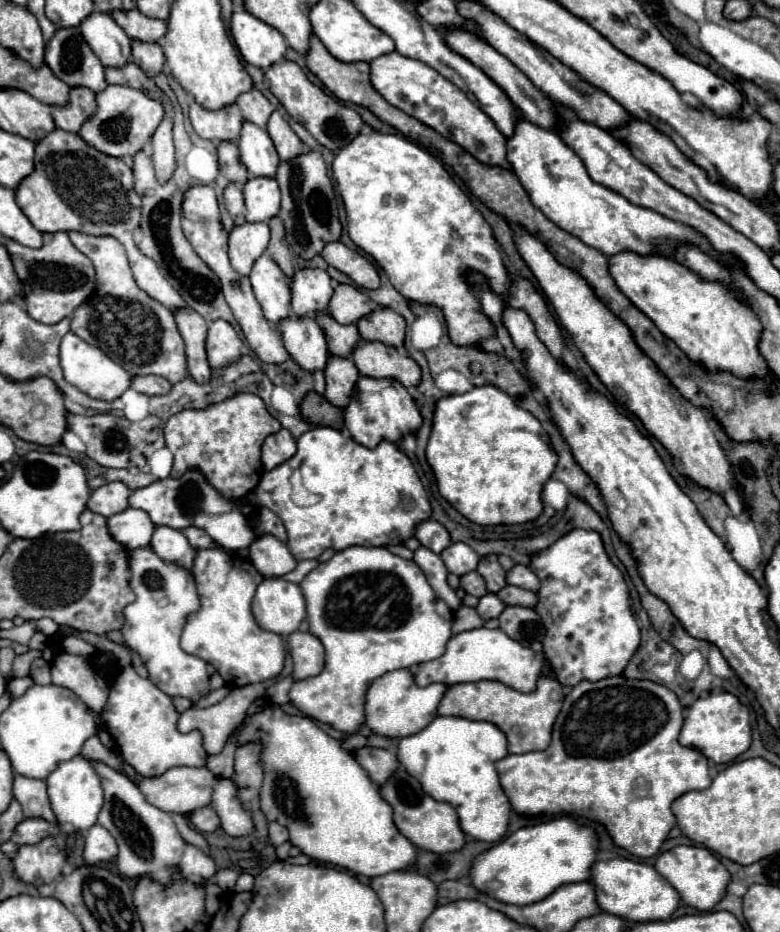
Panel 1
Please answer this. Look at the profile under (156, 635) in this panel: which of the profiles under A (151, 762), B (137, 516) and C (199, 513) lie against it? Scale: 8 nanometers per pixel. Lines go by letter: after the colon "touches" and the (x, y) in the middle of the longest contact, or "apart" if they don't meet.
A: touches (160, 688)
B: touches (138, 547)
C: apart

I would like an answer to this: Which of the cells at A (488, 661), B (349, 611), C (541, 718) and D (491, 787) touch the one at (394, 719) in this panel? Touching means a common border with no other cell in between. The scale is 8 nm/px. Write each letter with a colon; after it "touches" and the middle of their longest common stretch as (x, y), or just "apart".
A: touches (428, 684)
B: touches (372, 682)
C: touches (440, 700)
D: touches (416, 732)

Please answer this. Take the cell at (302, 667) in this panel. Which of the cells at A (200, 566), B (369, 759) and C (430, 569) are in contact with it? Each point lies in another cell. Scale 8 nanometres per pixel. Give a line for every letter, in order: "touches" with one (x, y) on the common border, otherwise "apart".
A: touches (284, 646)
B: apart
C: apart

